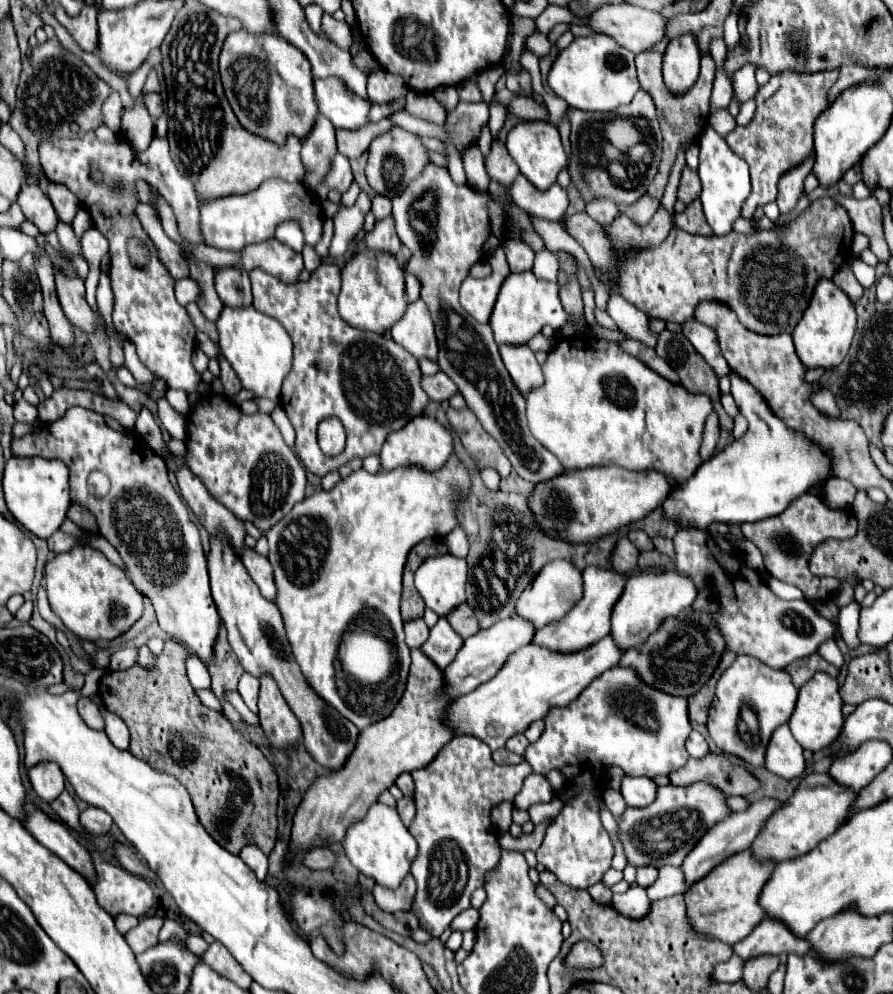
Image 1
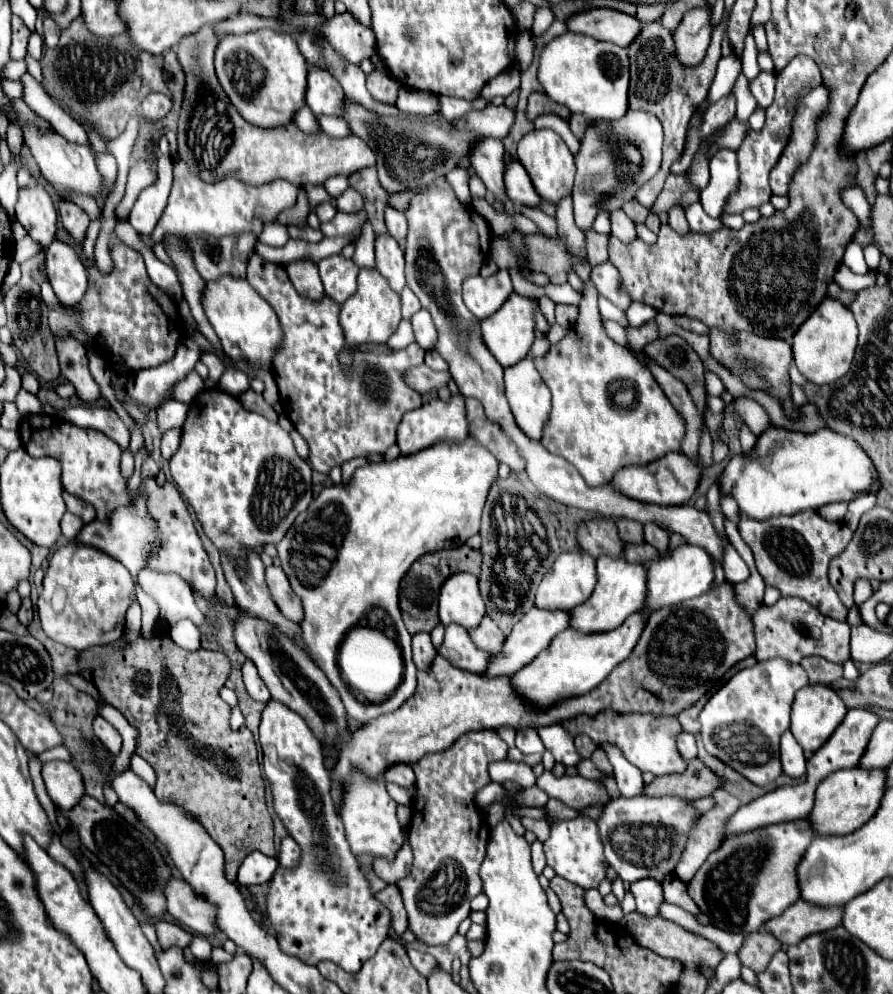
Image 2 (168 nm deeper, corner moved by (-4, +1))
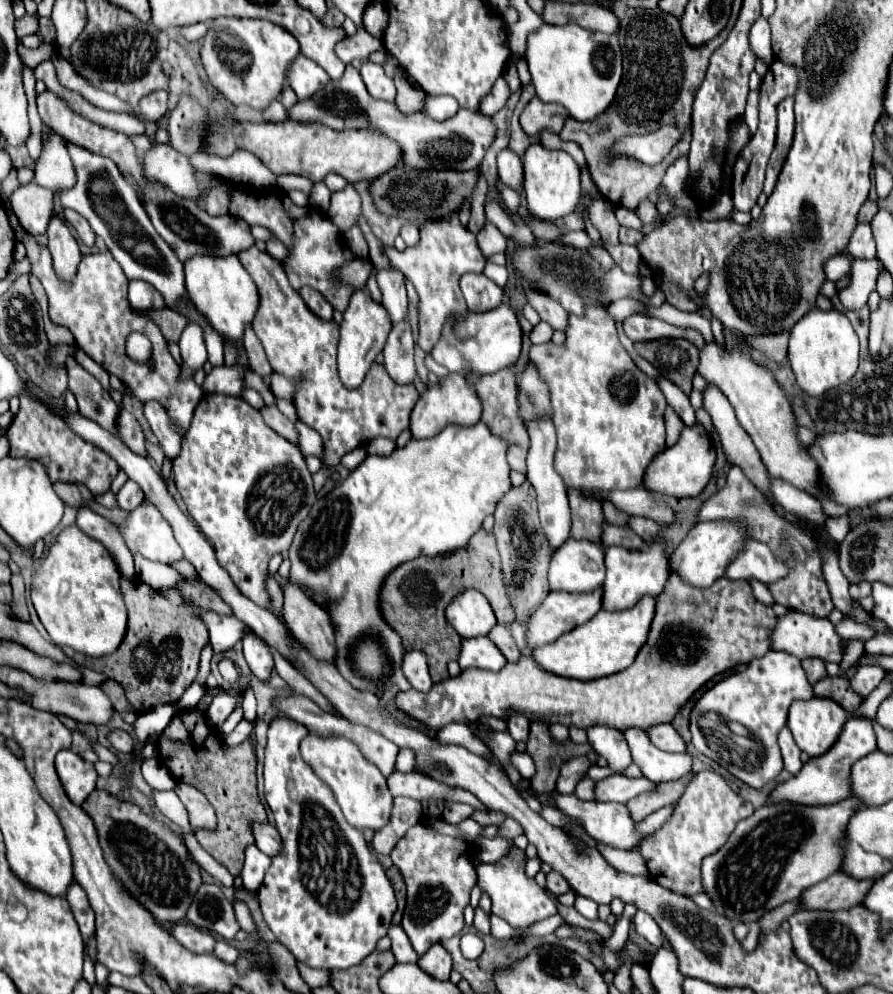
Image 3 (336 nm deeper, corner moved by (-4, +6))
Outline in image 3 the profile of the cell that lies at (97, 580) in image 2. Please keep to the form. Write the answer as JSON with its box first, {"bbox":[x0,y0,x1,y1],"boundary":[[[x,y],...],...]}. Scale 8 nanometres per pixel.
{"bbox":[32,526,126,656],"boundary":[[[76,526],[64,528],[56,542],[50,546],[38,576],[32,580],[32,602],[56,646],[70,646],[86,656],[108,656],[120,646],[126,630],[126,606],[120,594],[120,572],[102,542],[88,538]]]}

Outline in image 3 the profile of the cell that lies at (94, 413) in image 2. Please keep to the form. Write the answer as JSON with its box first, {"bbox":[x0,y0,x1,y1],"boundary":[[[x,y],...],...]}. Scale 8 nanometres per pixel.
{"bbox":[120,410,146,456],"boundary":[[[120,410],[120,440],[122,440],[132,452],[146,456],[144,432],[142,432],[138,420],[136,420],[128,410]]]}

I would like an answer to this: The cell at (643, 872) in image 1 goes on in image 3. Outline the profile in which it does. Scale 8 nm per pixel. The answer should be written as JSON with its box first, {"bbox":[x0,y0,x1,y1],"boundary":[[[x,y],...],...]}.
{"bbox":[634,910,662,946],"boundary":[[[638,910],[636,916],[634,916],[634,922],[636,922],[636,930],[640,936],[644,936],[650,944],[654,946],[662,946],[662,936],[660,936],[660,928],[656,926],[654,918],[650,914],[644,914],[644,910]]]}

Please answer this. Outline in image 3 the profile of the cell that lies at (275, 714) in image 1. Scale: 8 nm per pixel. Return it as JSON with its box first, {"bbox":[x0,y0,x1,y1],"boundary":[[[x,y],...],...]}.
{"bbox":[258,718,396,970],"boundary":[[[274,718],[270,722],[270,728],[268,728],[268,744],[266,744],[266,758],[264,758],[264,796],[266,796],[266,802],[268,802],[270,810],[272,810],[272,814],[276,818],[276,828],[280,830],[284,850],[282,850],[282,856],[272,858],[272,866],[268,868],[266,878],[264,878],[262,886],[258,888],[258,900],[260,900],[264,920],[270,926],[270,930],[274,932],[276,940],[282,942],[296,956],[298,962],[304,962],[306,966],[312,966],[312,968],[326,968],[326,970],[328,968],[350,968],[350,966],[360,964],[376,948],[378,940],[382,936],[386,936],[386,932],[390,928],[392,914],[396,912],[396,898],[394,898],[392,884],[388,882],[378,858],[374,854],[370,854],[362,832],[348,826],[346,818],[340,814],[340,806],[338,806],[336,798],[332,798],[332,790],[328,790],[328,786],[324,786],[324,782],[316,776],[312,766],[308,766],[308,762],[304,762],[304,758],[300,754],[300,742],[306,736],[308,736],[308,728],[304,728],[304,724],[300,724],[300,722],[292,720],[292,718],[290,720],[288,718]]]}

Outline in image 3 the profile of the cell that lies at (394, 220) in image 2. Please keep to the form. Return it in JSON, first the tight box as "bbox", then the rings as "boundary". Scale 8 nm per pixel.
{"bbox":[400,224,418,246],"boundary":[[[406,224],[406,226],[402,226],[400,236],[404,238],[404,242],[406,242],[408,246],[414,246],[414,244],[418,242],[418,228],[416,228],[414,224]]]}

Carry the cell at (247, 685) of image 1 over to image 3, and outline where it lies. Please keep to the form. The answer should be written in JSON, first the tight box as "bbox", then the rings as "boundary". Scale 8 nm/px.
{"bbox":[244,638,274,682],"boundary":[[[244,638],[244,652],[246,652],[246,662],[252,670],[252,674],[260,680],[266,682],[274,670],[274,660],[268,648],[260,642],[260,638]]]}

